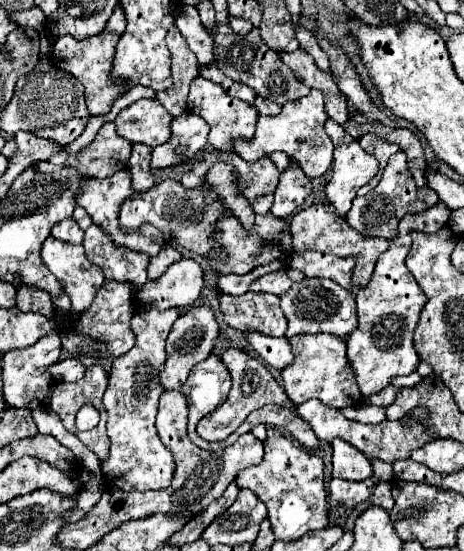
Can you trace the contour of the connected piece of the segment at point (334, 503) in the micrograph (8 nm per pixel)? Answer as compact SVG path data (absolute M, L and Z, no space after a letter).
M331 479L329 483L329 525L333 525L333 513L341 509L353 509L357 503L365 501L373 491L373 479L365 481L347 481L347 479Z

